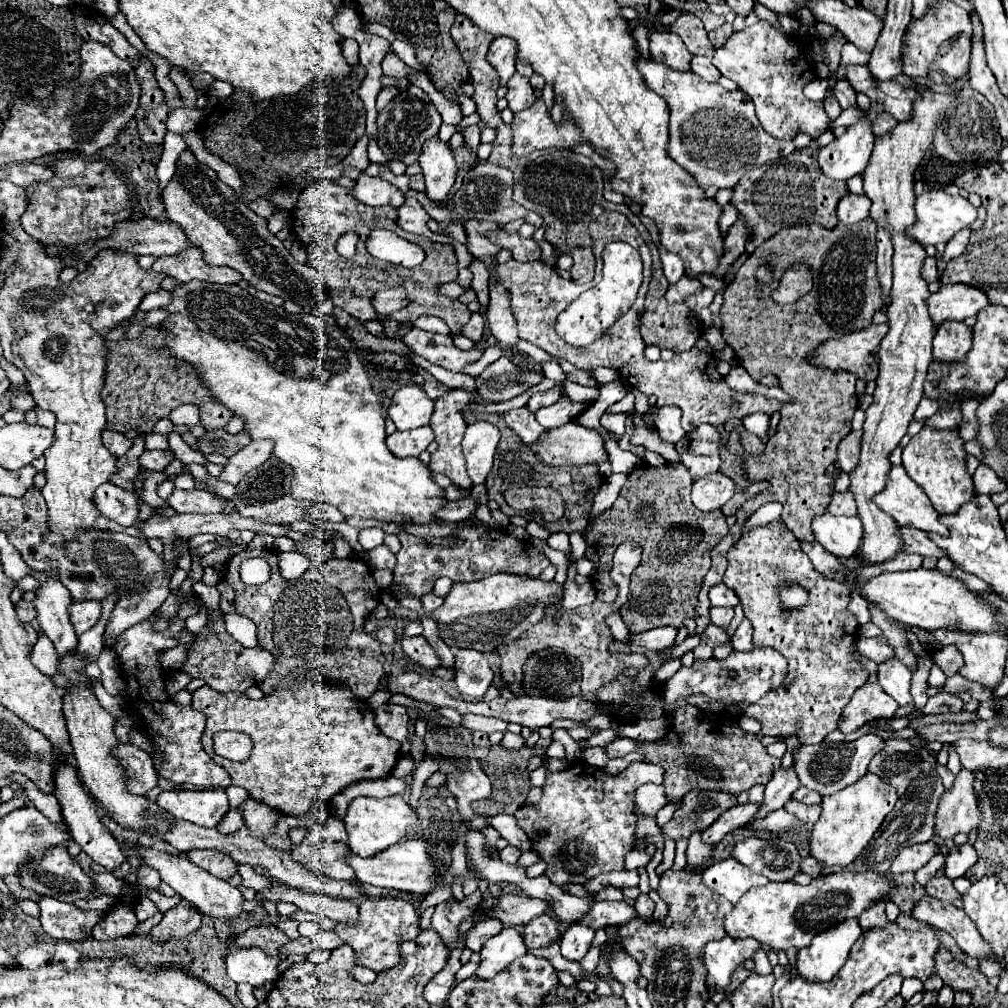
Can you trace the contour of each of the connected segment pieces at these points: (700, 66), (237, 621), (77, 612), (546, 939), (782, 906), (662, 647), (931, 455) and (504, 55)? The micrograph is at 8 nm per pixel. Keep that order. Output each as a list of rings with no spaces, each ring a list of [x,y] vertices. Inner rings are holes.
[[[694,55],[692,57],[692,63],[690,63],[690,71],[700,75],[702,79],[706,81],[718,81],[720,79],[720,71],[712,65],[710,57],[700,57],[700,55]]]
[[[230,613],[230,615],[224,615],[224,623],[226,623],[226,631],[238,641],[242,643],[244,647],[256,647],[258,645],[258,639],[256,639],[256,625],[238,615],[238,613]]]
[[[72,601],[72,609],[68,613],[70,613],[74,631],[82,635],[90,627],[94,627],[94,623],[100,619],[100,603],[98,601]]]
[[[550,915],[536,917],[524,925],[522,937],[524,937],[526,947],[546,947],[550,943],[556,943],[560,937],[558,921]]]
[[[834,873],[812,879],[810,885],[798,883],[768,883],[764,887],[752,887],[740,901],[734,905],[732,913],[724,917],[724,931],[730,937],[752,937],[762,945],[774,949],[804,949],[812,939],[834,927],[836,923],[858,917],[864,909],[876,903],[880,897],[886,897],[894,889],[892,881],[880,877],[878,873]]]
[[[660,627],[660,629],[652,629],[646,631],[642,635],[632,635],[630,637],[630,645],[638,645],[650,651],[666,651],[674,645],[678,631],[672,627]]]
[[[924,425],[922,431],[914,435],[902,451],[902,467],[922,487],[932,507],[942,515],[956,513],[974,495],[972,477],[966,469],[968,453],[964,451],[964,443],[966,441],[960,437],[958,429],[934,429]]]
[[[496,37],[488,49],[488,63],[500,73],[502,87],[516,73],[514,61],[516,61],[516,41],[508,37]]]

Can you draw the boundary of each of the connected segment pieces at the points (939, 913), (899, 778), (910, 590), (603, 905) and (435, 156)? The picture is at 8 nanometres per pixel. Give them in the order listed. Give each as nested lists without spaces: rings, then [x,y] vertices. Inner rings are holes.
[[[928,895],[920,901],[916,901],[916,905],[912,907],[912,917],[920,923],[928,923],[936,929],[950,933],[956,939],[958,947],[974,959],[986,957],[990,953],[990,947],[980,937],[974,921],[968,919],[968,915],[964,915],[962,909],[958,909],[946,901],[940,901],[940,899],[934,899]]]
[[[886,739],[884,749],[870,761],[868,771],[878,775],[882,781],[894,785],[898,797],[902,797],[910,781],[926,769],[934,769],[936,757],[910,745],[906,739]]]
[[[916,569],[916,571],[896,571],[880,573],[860,587],[860,597],[872,605],[878,605],[888,617],[920,629],[962,629],[962,631],[996,631],[1006,633],[1002,625],[994,621],[994,609],[976,599],[962,581],[944,575],[940,571]]]
[[[594,901],[592,911],[580,919],[582,925],[590,925],[592,929],[602,929],[608,925],[626,925],[628,921],[638,919],[632,905],[626,901]]]
[[[432,137],[424,143],[418,161],[426,183],[426,197],[434,203],[446,203],[456,179],[456,161],[452,157],[452,149],[448,143]]]

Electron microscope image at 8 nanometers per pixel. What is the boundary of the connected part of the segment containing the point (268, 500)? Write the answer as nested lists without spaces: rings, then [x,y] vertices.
[[[268,459],[262,467],[254,469],[252,473],[248,473],[240,483],[238,483],[238,493],[232,499],[236,503],[236,511],[242,517],[252,517],[252,519],[260,519],[264,523],[272,523],[272,525],[288,525],[294,521],[308,521],[308,509],[310,509],[310,501],[302,501],[302,499],[294,499],[290,495],[290,483],[292,483],[292,469],[276,459]]]

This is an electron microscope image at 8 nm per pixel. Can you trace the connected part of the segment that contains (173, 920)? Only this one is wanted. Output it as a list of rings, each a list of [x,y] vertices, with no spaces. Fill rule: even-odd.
[[[180,901],[174,909],[164,913],[164,919],[152,927],[152,937],[156,943],[168,943],[176,937],[186,937],[202,925],[202,915],[188,901]]]

